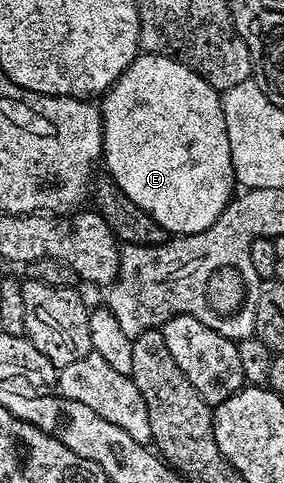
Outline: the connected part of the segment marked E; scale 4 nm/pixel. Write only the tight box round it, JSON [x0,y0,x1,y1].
[99,54,237,236]

